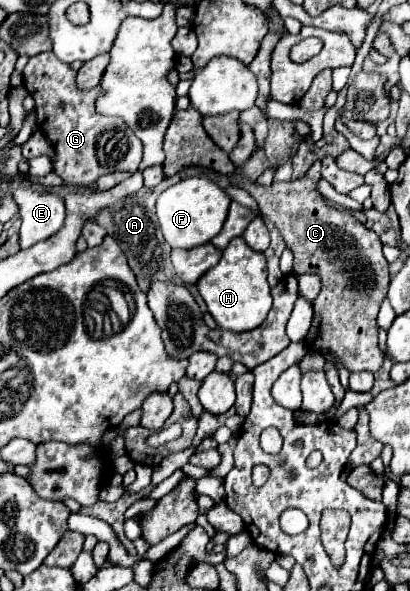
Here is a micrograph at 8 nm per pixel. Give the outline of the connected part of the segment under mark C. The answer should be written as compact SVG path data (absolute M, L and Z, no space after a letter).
M315 161L301 179L289 183L277 181L269 187L259 187L243 179L241 175L235 175L233 181L245 187L253 195L253 199L259 203L259 211L279 229L287 249L295 257L295 265L293 265L295 273L299 275L299 269L305 269L307 273L315 273L321 277L321 293L313 301L313 323L303 339L307 351L333 353L349 373L353 371L375 373L385 361L385 355L377 347L377 313L389 287L389 263L383 257L383 243L375 231L367 229L353 215L337 211L333 205L327 205L321 199L321 195L315 191L315 183L321 177L319 171L321 171L321 161Z

